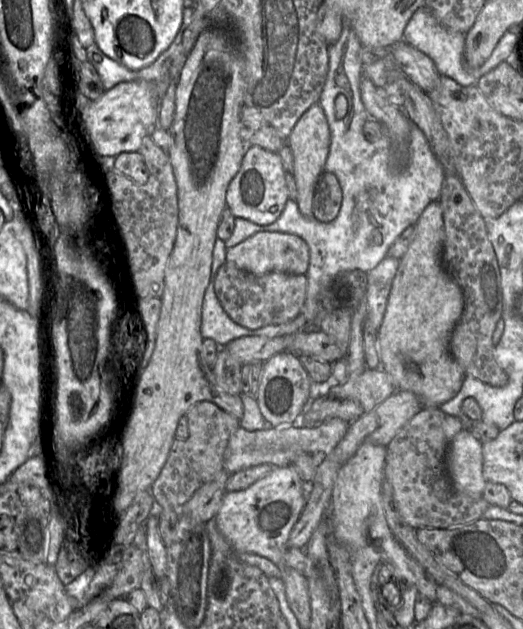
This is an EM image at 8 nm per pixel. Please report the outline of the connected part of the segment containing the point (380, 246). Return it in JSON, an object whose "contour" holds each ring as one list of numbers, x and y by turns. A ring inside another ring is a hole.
{"contour":[[345,22,342,33,333,45,329,47,329,62,326,80,319,97,318,103,324,110,331,133,331,143,328,158,325,164,325,172,334,174,342,188,343,199,338,216,329,223,318,221,313,216,303,215,295,200,287,201,279,218,268,225,258,225,245,218,236,217,232,235,225,241,226,247,231,248,256,232,275,231,293,234,302,238,309,247,310,260,307,277,306,299,300,313,293,320,276,325,268,325,259,329,250,329,250,334,277,334,289,336,300,330,306,329,306,319,315,311,317,297,324,287,335,277,345,271,360,270,368,272,375,268,386,256,392,243,409,226,414,226,424,209,433,201,438,201,442,185,445,179,445,171,435,154,433,153,425,135,414,126,407,146,406,158,401,169,393,166,393,149,386,132,376,141,369,142,363,134,363,127,369,115,362,102,360,84,362,80,363,65,359,58,361,43,356,32,348,22],[342,94,348,100,348,113,341,119,336,117,337,97]]}

